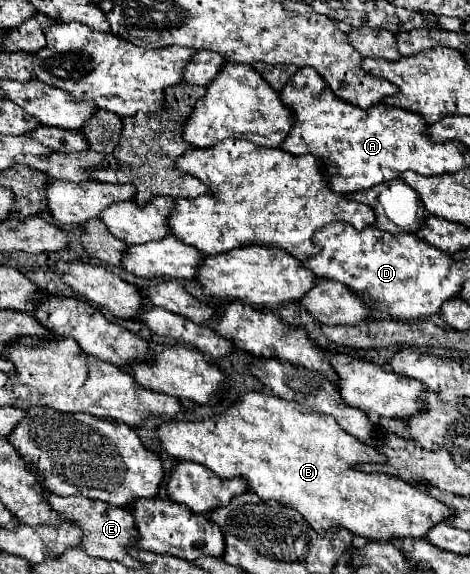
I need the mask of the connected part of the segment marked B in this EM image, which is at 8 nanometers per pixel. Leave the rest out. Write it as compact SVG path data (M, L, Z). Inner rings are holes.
M244 392L244 394L240 394L240 400L238 400L238 402L234 402L230 408L226 408L226 410L220 412L218 416L204 418L204 420L198 420L198 422L192 422L192 420L166 420L166 422L162 422L160 426L156 426L156 438L158 438L158 442L162 444L162 448L164 448L170 456L174 456L174 458L178 458L178 460L192 460L192 462L198 462L198 464L210 468L212 472L216 472L216 474L222 476L222 478L226 478L226 476L228 476L228 478L234 478L234 476L244 478L244 480L248 482L248 488L250 488L256 496L260 496L262 500L278 500L280 504L298 510L298 512L306 518L306 522L308 522L318 534L326 532L328 528L346 528L346 530L350 530L352 534L358 534L358 536L368 538L368 540L424 538L426 532L428 532L434 524L444 522L446 518L450 518L450 514L454 514L446 504L438 502L438 500L432 498L428 492L424 492L424 490L420 490L420 488L416 488L416 486L412 486L412 484L400 480L398 476L364 474L364 472L352 470L352 466L358 464L358 462L380 462L382 456L378 454L376 448L372 448L372 446L360 442L358 438L354 438L354 436L342 432L342 428L338 428L338 424L336 424L334 418L330 418L330 416L326 416L326 414L320 414L320 412L314 412L312 408L306 408L306 406L302 406L302 404L298 404L298 402L286 402L284 398L278 398L278 396L274 396L274 394L266 394L266 392Z

